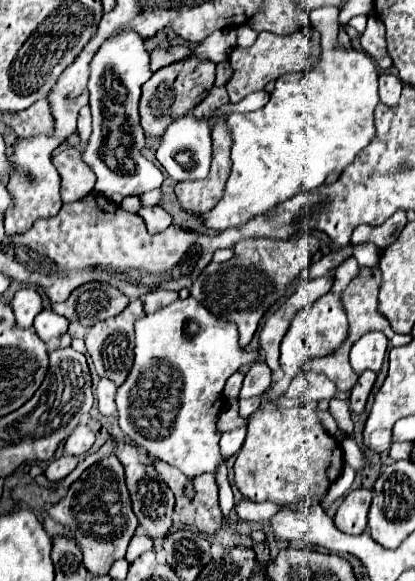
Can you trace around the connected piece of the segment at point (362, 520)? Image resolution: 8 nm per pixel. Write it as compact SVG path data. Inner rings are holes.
M352 490L334 514L334 524L346 534L362 534L368 526L368 508L372 502L370 490Z

